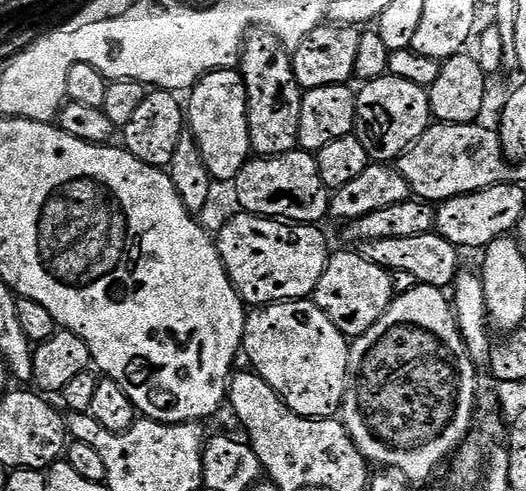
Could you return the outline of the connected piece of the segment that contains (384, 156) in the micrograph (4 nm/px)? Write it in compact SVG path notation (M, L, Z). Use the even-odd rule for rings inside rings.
M391 76L365 82L359 87L356 95L354 133L362 148L366 148L373 163L395 163L400 155L408 153L408 149L427 132L433 122L428 91L425 87L410 84L410 80L398 80Z

